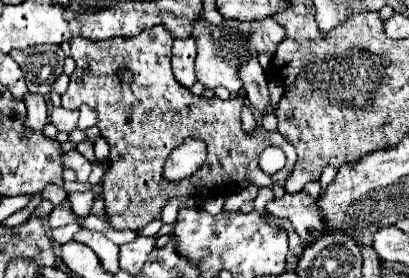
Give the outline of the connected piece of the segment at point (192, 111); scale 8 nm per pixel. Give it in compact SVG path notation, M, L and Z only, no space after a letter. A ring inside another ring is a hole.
M164 27L142 31L136 39L112 37L104 41L90 41L76 37L70 41L76 71L70 75L68 91L62 95L62 107L78 109L86 103L98 111L98 129L110 143L112 167L104 175L102 189L106 215L114 229L144 229L150 221L160 219L166 201L178 195L194 197L204 191L206 197L216 197L218 193L230 195L250 185L268 187L274 181L282 185L296 163L296 149L278 131L266 131L260 123L256 123L252 133L242 129L242 97L206 101L182 87L170 69L172 41L172 35ZM120 67L134 71L132 85L124 85L120 81L116 75ZM190 137L206 143L208 157L196 175L182 179L180 183L172 183L164 179L164 161L172 149L180 147ZM266 147L280 147L288 157L286 167L272 177L258 165L258 157ZM196 179L202 181L202 187L196 185Z

